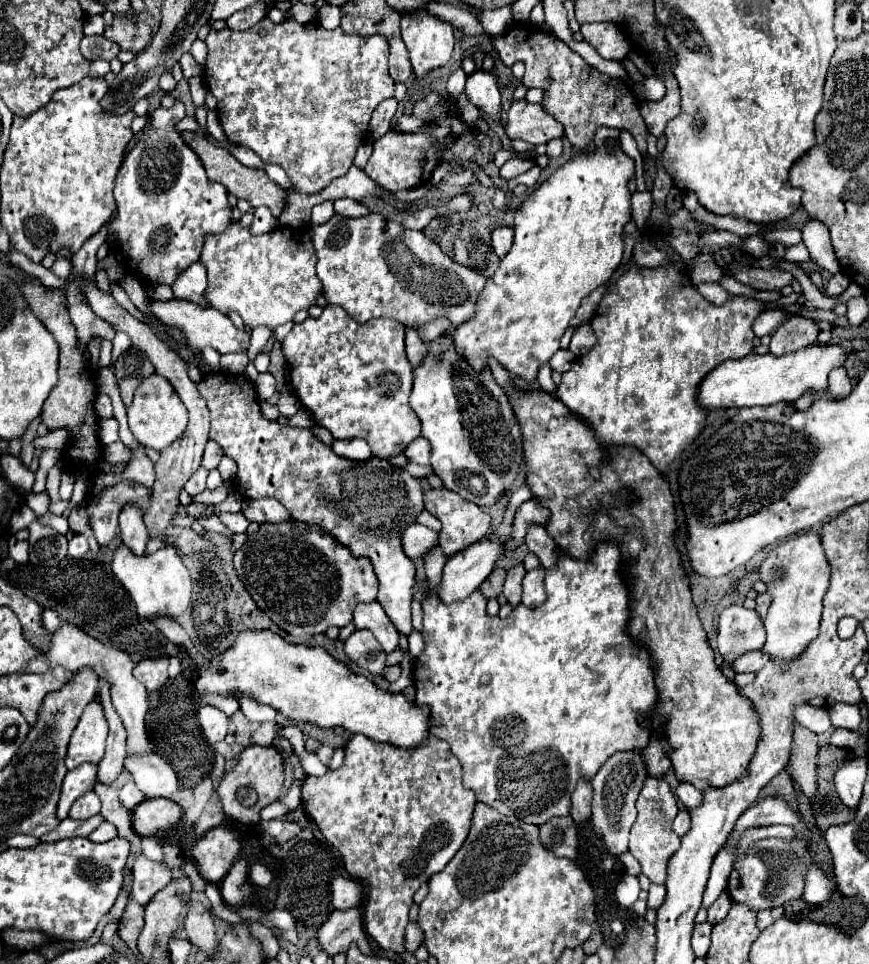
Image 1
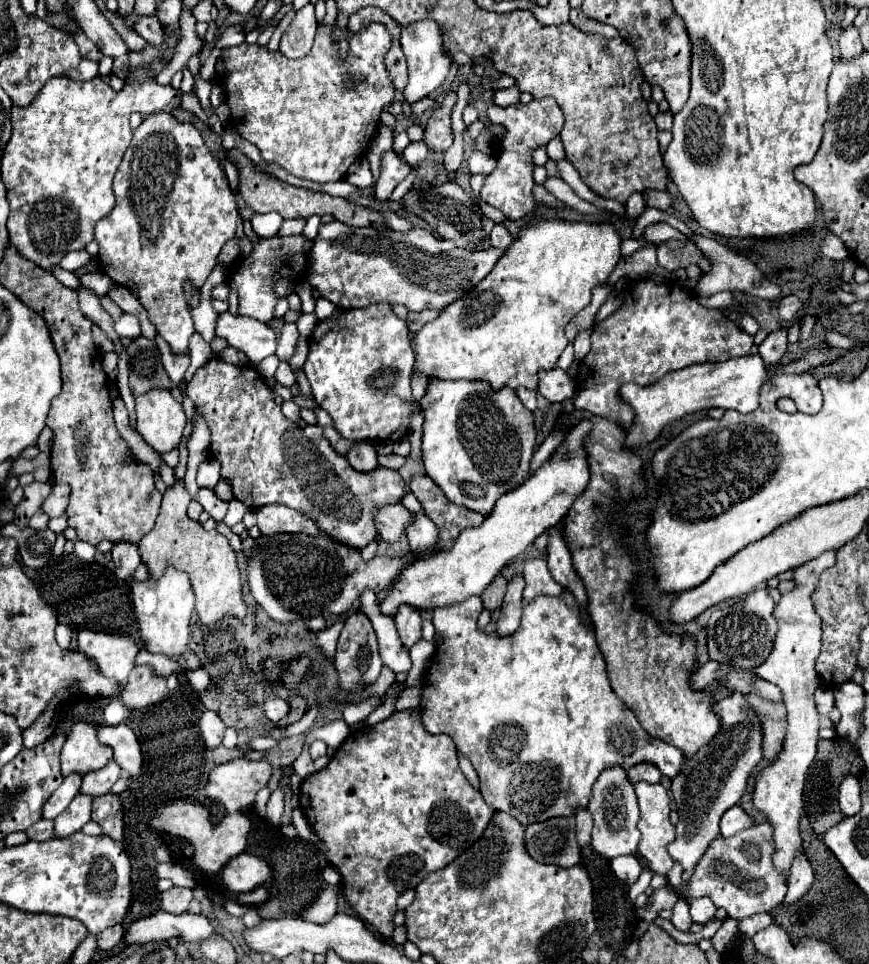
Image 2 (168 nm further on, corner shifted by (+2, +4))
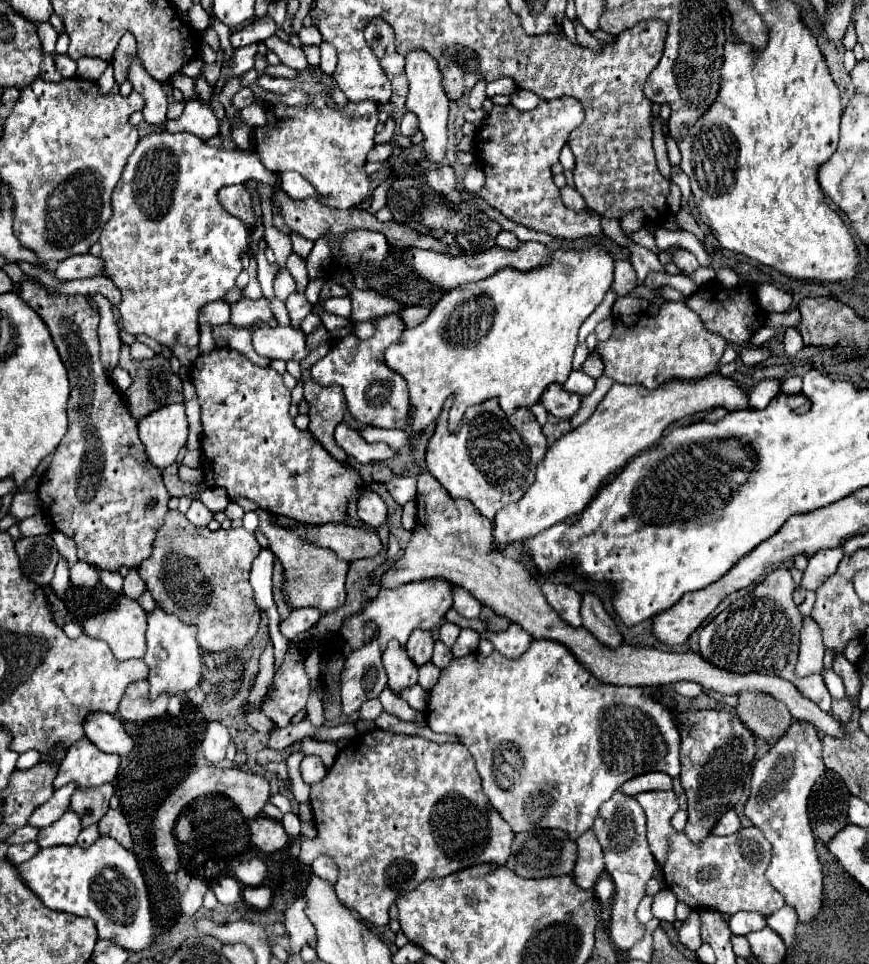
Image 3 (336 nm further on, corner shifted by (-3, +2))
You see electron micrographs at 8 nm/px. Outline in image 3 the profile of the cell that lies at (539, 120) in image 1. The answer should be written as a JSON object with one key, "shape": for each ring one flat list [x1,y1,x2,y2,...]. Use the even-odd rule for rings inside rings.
{"shape":[[571,96,545,100,529,112,519,112,511,104,493,106,485,126,479,126,475,134,481,168,485,172,485,184,477,192,477,196,509,220,531,230,561,238,601,236,601,216,597,216,589,208,581,212,567,208,551,174,551,166,559,162,561,146,567,142,567,136,577,126,581,126,583,118,585,114,581,102]]}

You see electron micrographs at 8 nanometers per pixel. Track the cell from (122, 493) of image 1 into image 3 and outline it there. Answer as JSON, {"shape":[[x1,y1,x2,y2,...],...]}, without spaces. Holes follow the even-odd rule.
{"shape":[[21,282,21,298,43,318,51,338,61,354,61,360,69,372,71,398,67,404,69,430,61,444,57,446,53,460,39,482,37,496,47,512,47,518,53,522,53,528,67,534,77,542,79,560,109,572,119,572,121,566,137,568,145,558,151,556,151,546,157,530,163,526,163,518,169,512,167,502,171,494,167,492,161,470,151,466,145,456,145,448,137,436,137,420,127,410,119,392,109,384,107,374,99,360,99,340,97,324,99,314,89,306,85,296,63,296,47,294,47,290,33,282]]}

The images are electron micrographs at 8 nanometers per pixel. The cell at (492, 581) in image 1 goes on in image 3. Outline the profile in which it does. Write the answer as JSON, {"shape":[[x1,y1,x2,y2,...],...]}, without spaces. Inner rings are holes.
{"shape":[[483,606,481,608,481,622,485,624,485,630,489,630,489,632,503,632,503,630,507,630,507,626,509,626,509,620,507,618,501,618,501,616,497,616,491,608,487,608,487,606]]}

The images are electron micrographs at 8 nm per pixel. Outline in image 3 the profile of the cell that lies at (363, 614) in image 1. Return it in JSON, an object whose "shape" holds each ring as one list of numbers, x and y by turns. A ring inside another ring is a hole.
{"shape":[[389,642,383,654,383,666,387,670,389,688,399,696,403,690,417,684,417,666,407,658,407,652,399,642]]}

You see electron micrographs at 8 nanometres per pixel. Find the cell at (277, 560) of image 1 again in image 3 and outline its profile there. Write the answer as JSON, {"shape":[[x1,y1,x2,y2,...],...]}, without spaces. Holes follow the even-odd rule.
{"shape":[[429,474,417,476,417,526,413,528,413,536,405,548,401,560,397,560,381,578,383,588,397,588,401,584,413,580,429,580,439,578,451,584,457,584,469,590,483,606,491,608,495,614,505,616,509,622,519,624,525,632,533,638,545,638,567,646,573,656,601,682,615,684,615,686,663,686,673,684,679,680,691,680,721,694,741,694,749,690,759,690,775,696,777,700,785,702,791,716,801,722,811,722,817,730,825,732,827,736,845,738,845,726,835,720,829,712,819,710,815,702,807,700,805,696,785,682,783,678,763,676,763,674,733,674,721,668,707,664,699,654,685,652,661,652,657,648,639,646,639,644,623,644,619,648,603,646,587,628,573,628,565,624,559,614,547,604,539,584,529,576,521,562,503,556,493,546,493,522,481,516,475,506,467,500,453,500,449,498,447,490]]}

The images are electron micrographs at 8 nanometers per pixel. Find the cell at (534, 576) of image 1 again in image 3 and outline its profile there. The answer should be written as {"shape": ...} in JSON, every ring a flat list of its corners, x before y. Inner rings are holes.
{"shape":[[545,582,541,586,541,592,545,594,549,606,571,626,581,626,581,596,567,586]]}

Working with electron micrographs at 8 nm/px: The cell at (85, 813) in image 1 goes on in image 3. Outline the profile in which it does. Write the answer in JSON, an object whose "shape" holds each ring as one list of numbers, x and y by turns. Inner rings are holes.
{"shape":[[67,810,57,822,51,826,39,830,37,844,39,848,51,848,51,846,61,846,61,844,75,844,77,836,81,832,81,822,79,816,71,810]]}

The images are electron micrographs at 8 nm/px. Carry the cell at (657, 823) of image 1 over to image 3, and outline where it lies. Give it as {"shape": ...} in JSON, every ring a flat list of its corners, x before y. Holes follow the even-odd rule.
{"shape":[[673,790,667,792,641,792,635,796,647,814,647,842,659,864,667,858,669,836,675,832,671,816,679,810,679,802]]}

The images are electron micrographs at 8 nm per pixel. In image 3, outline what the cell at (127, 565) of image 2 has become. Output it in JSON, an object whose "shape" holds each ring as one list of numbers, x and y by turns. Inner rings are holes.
{"shape":[[131,568,125,578,125,584,123,584,123,594,133,600,139,600,143,596,143,592,145,592,145,582,139,578,137,570]]}

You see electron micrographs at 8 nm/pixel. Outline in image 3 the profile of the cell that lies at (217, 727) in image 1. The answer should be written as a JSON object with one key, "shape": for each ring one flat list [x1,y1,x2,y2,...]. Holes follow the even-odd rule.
{"shape":[[209,722,205,730,205,738,201,742,205,758,213,764,221,762,225,758,229,742,231,742,231,736,227,732,227,726,223,726,221,722]]}

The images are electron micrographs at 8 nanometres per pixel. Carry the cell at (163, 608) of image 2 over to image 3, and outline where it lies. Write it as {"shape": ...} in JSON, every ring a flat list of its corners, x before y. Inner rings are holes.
{"shape":[[159,606,147,614,147,652,143,656,145,664,149,666,149,698,155,700,161,694,179,696,195,688,201,680,201,650,197,644,197,630,195,626,189,626,181,622,175,614,163,612]]}

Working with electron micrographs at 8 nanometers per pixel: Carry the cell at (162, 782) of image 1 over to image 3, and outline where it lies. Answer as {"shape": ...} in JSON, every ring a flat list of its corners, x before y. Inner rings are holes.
{"shape":[[107,712,87,714,85,736,103,752,127,756,133,750,133,738,125,732,123,722]]}

